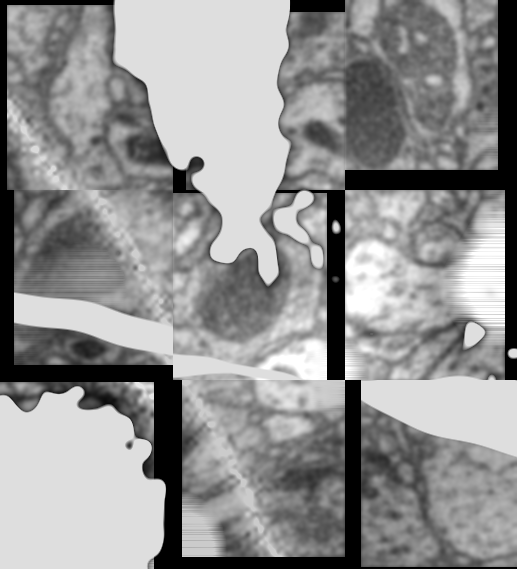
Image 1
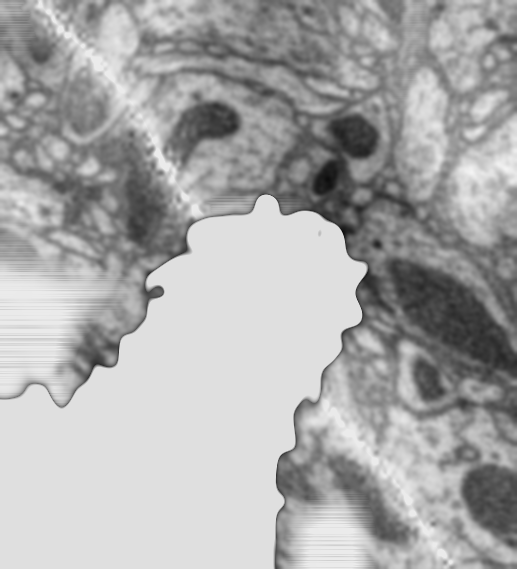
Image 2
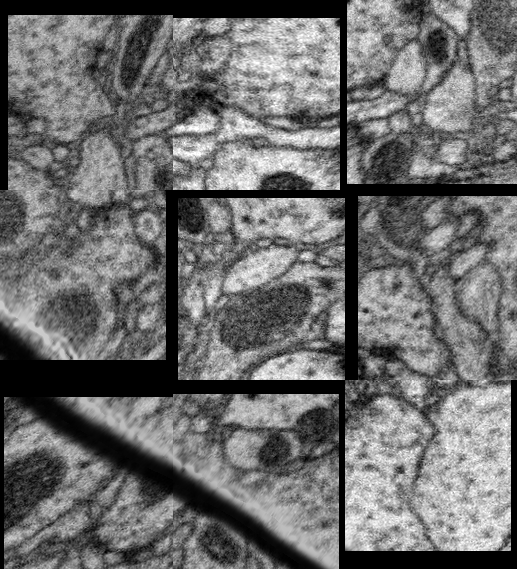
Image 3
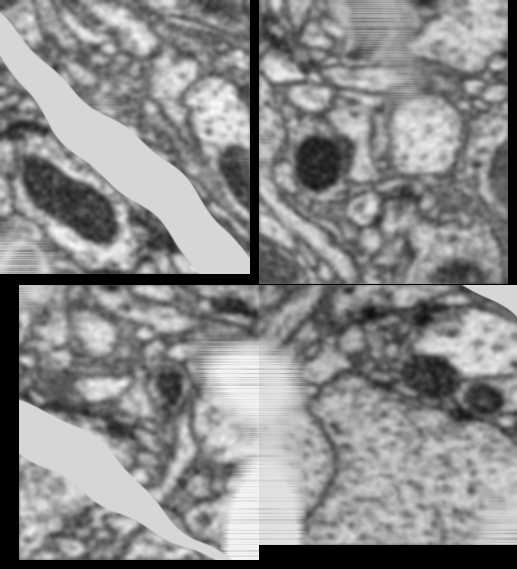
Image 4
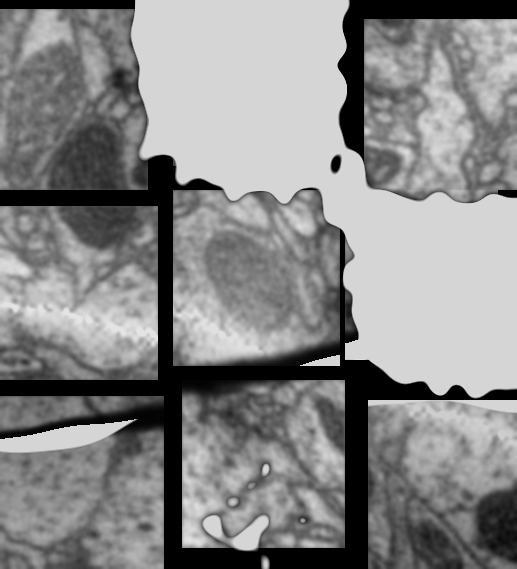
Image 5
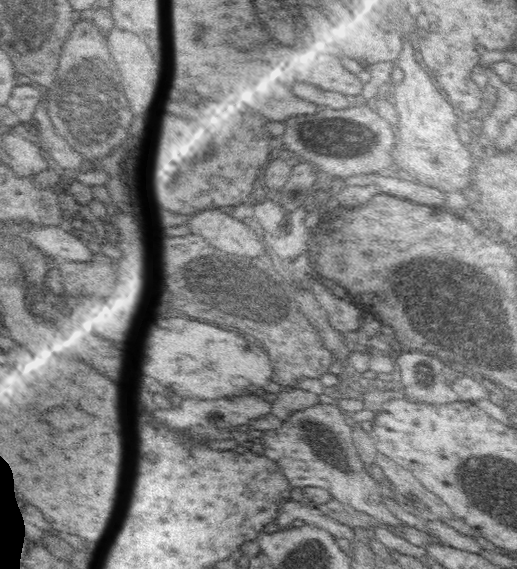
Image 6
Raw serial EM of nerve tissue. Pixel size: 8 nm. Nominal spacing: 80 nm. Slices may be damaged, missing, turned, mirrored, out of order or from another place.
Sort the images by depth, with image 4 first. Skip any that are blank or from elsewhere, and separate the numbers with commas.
4, 3, 2, 6, 5, 1

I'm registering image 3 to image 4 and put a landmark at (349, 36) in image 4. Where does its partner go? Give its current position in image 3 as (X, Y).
(146, 84)

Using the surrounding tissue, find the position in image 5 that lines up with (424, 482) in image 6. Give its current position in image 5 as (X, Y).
(448, 526)

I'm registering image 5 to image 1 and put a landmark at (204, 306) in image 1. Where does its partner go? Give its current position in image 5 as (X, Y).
(293, 293)

